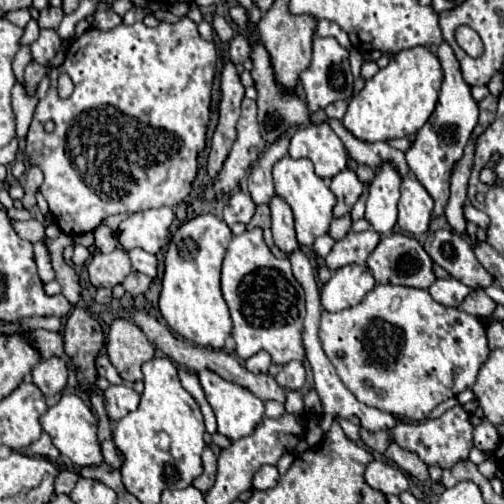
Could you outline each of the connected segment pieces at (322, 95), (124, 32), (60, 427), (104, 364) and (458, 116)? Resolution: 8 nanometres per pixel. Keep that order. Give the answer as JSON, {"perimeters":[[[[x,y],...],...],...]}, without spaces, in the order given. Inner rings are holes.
{"perimeters":[[[[314,38],[314,56],[312,64],[306,72],[302,72],[302,86],[306,92],[306,102],[310,112],[324,110],[328,104],[334,104],[338,100],[348,102],[354,94],[354,78],[350,72],[350,62],[348,62],[348,52],[334,40],[334,38]]],[[[182,18],[176,24],[160,22],[156,28],[146,26],[144,22],[136,22],[132,26],[118,24],[116,28],[106,30],[106,32],[98,30],[98,28],[90,28],[82,36],[72,40],[72,44],[66,52],[66,60],[48,74],[52,84],[50,84],[48,94],[36,106],[34,120],[32,120],[32,126],[28,132],[28,144],[26,144],[30,162],[38,164],[44,172],[44,182],[40,186],[40,192],[44,194],[44,198],[48,202],[54,222],[58,224],[58,228],[64,234],[86,234],[86,232],[96,230],[102,224],[102,220],[110,214],[120,214],[120,212],[132,214],[132,212],[140,212],[140,210],[148,210],[148,208],[174,206],[174,204],[180,204],[190,194],[192,182],[198,174],[198,152],[204,150],[204,146],[206,146],[206,126],[210,120],[210,92],[212,92],[214,68],[216,68],[216,48],[212,42],[206,42],[200,38],[198,28],[190,18]],[[60,74],[68,74],[74,82],[74,92],[70,98],[58,96],[56,88],[58,88]]],[[[64,394],[56,406],[48,408],[48,412],[40,418],[40,424],[42,430],[52,436],[52,442],[60,450],[60,454],[70,458],[74,466],[98,466],[104,460],[98,440],[98,420],[88,404],[76,394]]],[[[102,352],[98,358],[96,358],[96,372],[100,378],[106,378],[110,384],[122,384],[122,378],[120,374],[116,372],[116,368],[112,366],[112,362],[108,360],[106,352]]],[[[442,42],[438,46],[436,56],[444,70],[440,98],[438,98],[438,104],[436,104],[430,120],[418,130],[412,148],[406,152],[406,162],[410,166],[410,170],[416,174],[418,182],[428,190],[428,194],[434,200],[434,210],[432,210],[434,218],[444,214],[452,166],[456,160],[462,158],[462,150],[464,150],[474,126],[478,124],[478,104],[474,102],[474,98],[470,94],[470,86],[462,80],[462,72],[458,68],[458,60],[456,60],[452,48],[446,42]]]]}

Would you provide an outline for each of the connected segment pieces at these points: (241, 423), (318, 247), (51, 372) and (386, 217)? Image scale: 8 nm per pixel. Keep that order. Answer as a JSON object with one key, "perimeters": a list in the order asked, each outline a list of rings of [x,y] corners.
{"perimeters":[[[[202,370],[198,374],[202,390],[206,394],[206,400],[210,402],[210,406],[216,412],[216,420],[218,420],[218,432],[228,436],[230,440],[238,440],[244,436],[250,436],[254,432],[254,428],[264,420],[264,402],[260,398],[256,398],[254,394],[250,394],[248,390],[244,390],[238,384],[232,384],[224,378],[220,378],[216,372],[210,370]]],[[[324,234],[324,236],[320,236],[320,238],[314,242],[312,248],[314,248],[314,252],[316,252],[320,258],[326,258],[332,246],[334,246],[334,240],[330,238],[330,234]]],[[[52,356],[48,360],[40,360],[32,368],[32,380],[42,390],[44,396],[56,396],[64,390],[68,380],[68,368],[66,360]]],[[[392,164],[380,166],[374,180],[368,186],[368,200],[366,200],[366,214],[364,218],[378,234],[388,234],[396,224],[396,204],[400,196],[400,174]]]]}

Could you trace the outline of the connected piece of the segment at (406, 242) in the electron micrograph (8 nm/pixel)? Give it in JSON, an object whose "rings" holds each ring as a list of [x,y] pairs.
{"rings":[[[404,234],[382,236],[378,248],[374,248],[374,252],[368,256],[366,266],[368,266],[368,270],[372,272],[372,276],[378,284],[430,288],[430,284],[436,280],[436,276],[432,272],[432,260],[426,254],[426,250],[420,246],[420,242],[416,238],[410,238],[410,236],[404,236]]]}

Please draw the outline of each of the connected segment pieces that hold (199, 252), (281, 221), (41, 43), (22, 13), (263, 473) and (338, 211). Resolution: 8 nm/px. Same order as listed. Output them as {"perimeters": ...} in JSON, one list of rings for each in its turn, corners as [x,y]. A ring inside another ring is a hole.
{"perimeters":[[[[202,214],[184,222],[176,230],[166,252],[160,312],[178,336],[204,348],[222,350],[232,332],[230,312],[220,292],[220,266],[230,240],[232,232],[224,220],[218,220],[212,214]]],[[[272,196],[268,206],[270,206],[270,216],[272,216],[274,242],[278,248],[282,248],[286,254],[290,254],[292,250],[298,248],[290,206],[280,196]]],[[[40,28],[38,40],[32,44],[32,58],[40,64],[48,64],[54,58],[54,54],[58,52],[60,44],[62,44],[62,40],[56,30]]],[[[20,9],[17,11],[7,12],[5,18],[12,22],[13,24],[25,28],[26,24],[29,22],[31,15],[29,9]]],[[[262,466],[254,474],[254,488],[268,490],[268,488],[274,488],[274,484],[278,484],[278,470],[276,470],[276,466]]],[[[342,170],[330,180],[330,190],[338,198],[338,204],[334,206],[334,216],[346,216],[346,212],[352,210],[356,200],[360,198],[364,184],[358,180],[354,170]]]]}

